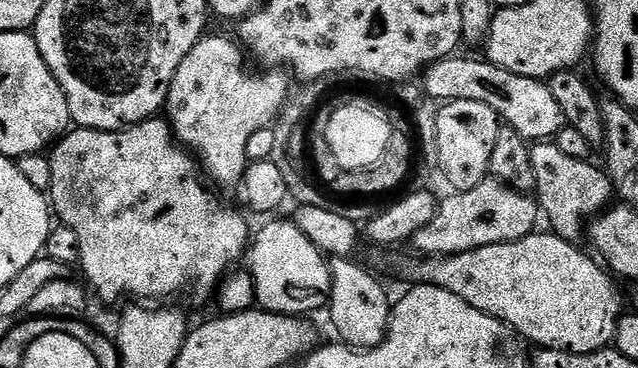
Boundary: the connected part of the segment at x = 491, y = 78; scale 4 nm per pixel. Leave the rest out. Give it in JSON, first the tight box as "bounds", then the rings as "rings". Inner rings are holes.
{"bounds":[423,56,566,143],"rings":[[[461,56],[444,57],[424,70],[423,88],[427,95],[439,103],[459,99],[487,103],[508,128],[517,129],[522,139],[530,143],[548,142],[556,138],[560,129],[566,128],[563,107],[559,107],[545,81],[527,79],[527,75],[515,75],[515,71],[503,71],[503,67],[495,67],[484,59],[476,61],[473,57]]]}

